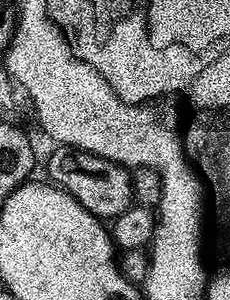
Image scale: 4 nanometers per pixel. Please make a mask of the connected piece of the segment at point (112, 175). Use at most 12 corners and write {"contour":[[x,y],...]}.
{"contour":[[57,145],[47,181],[101,220],[133,206],[132,175]]}

